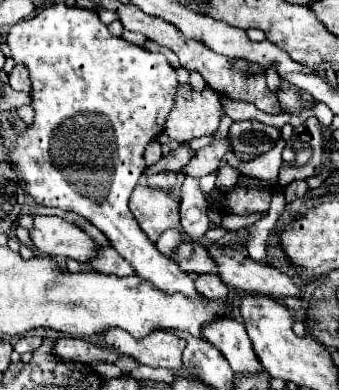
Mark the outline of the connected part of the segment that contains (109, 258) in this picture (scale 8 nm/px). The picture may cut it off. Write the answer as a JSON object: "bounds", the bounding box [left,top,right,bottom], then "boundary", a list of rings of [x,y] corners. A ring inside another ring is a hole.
{"bounds":[89,246,133,276],"boundary":[[[99,246],[95,258],[91,258],[89,264],[95,268],[95,272],[103,274],[115,274],[115,276],[133,274],[133,268],[115,250],[111,250],[111,246]]]}

